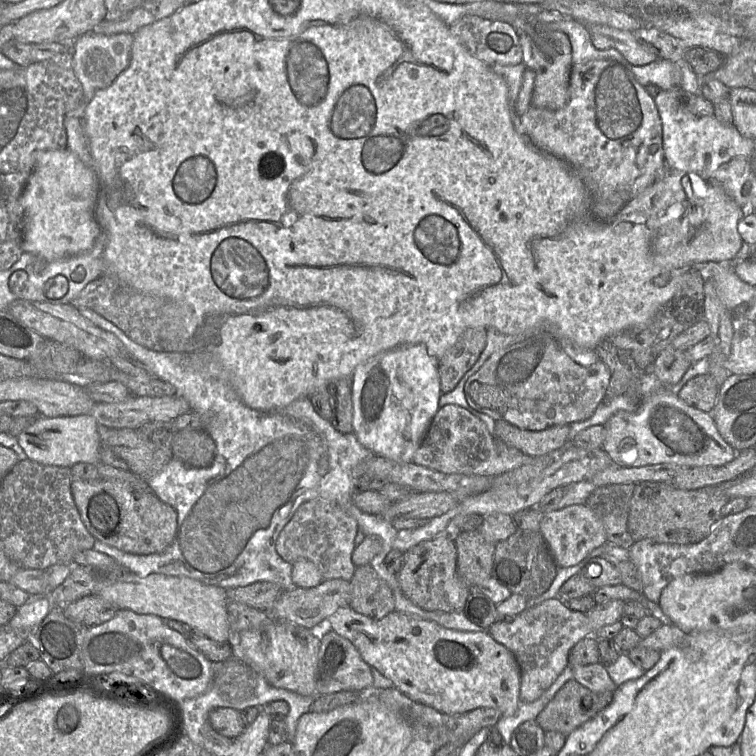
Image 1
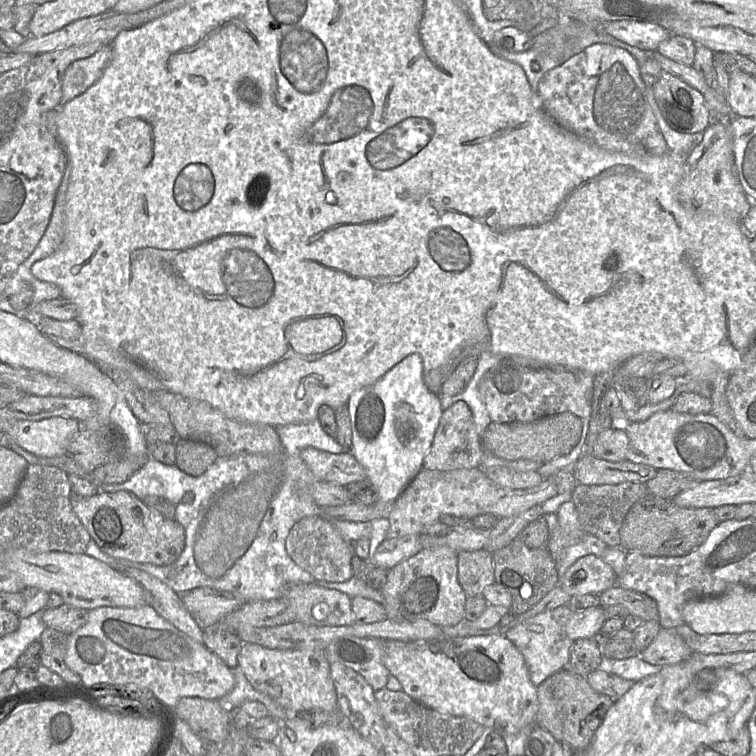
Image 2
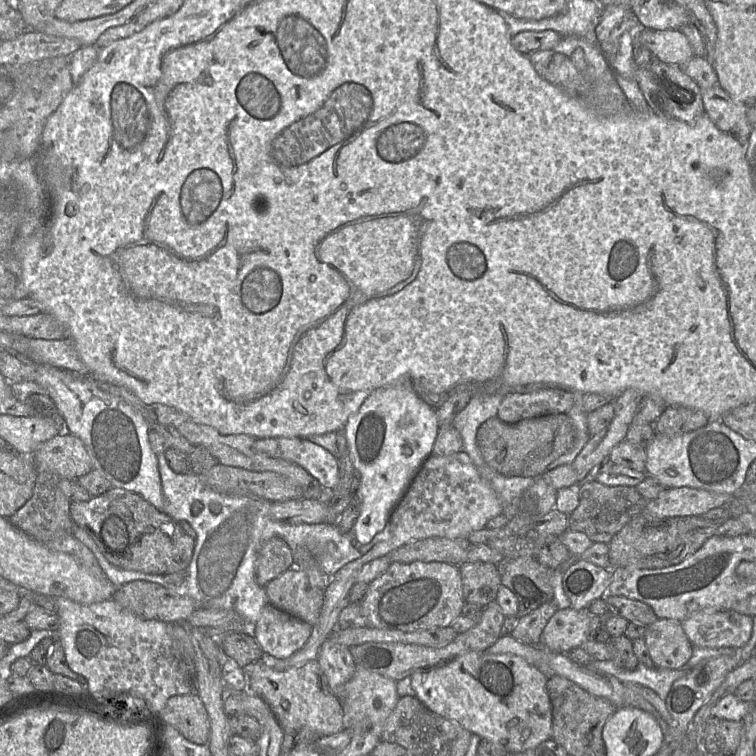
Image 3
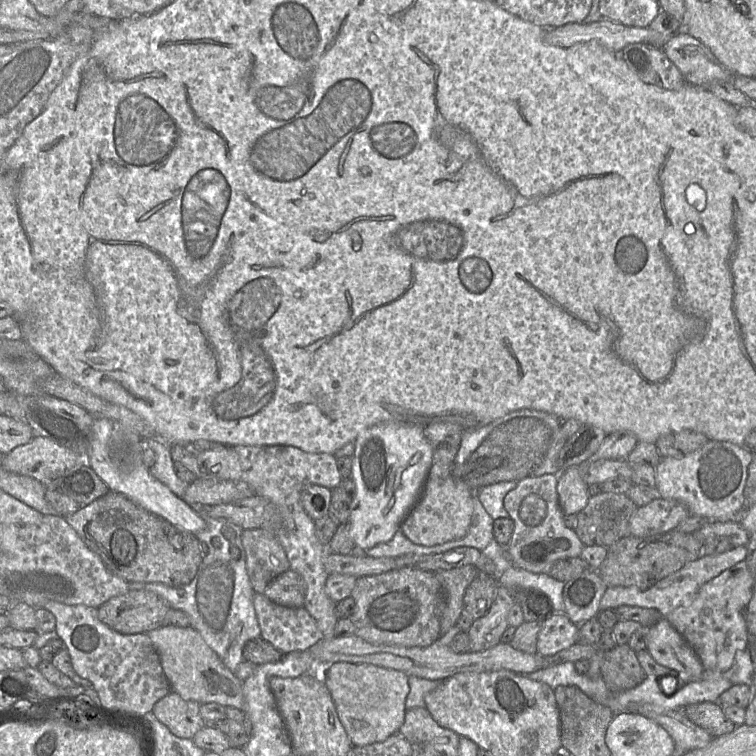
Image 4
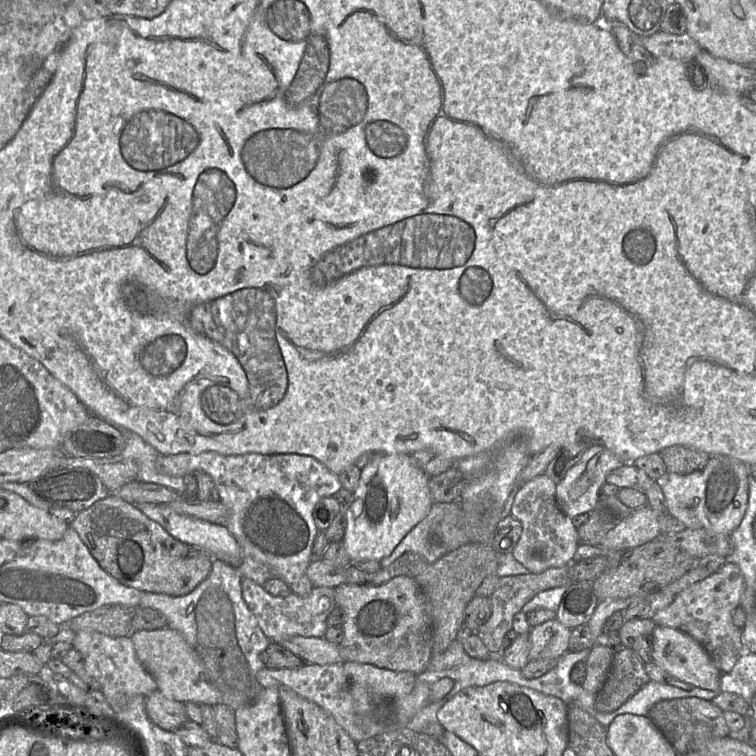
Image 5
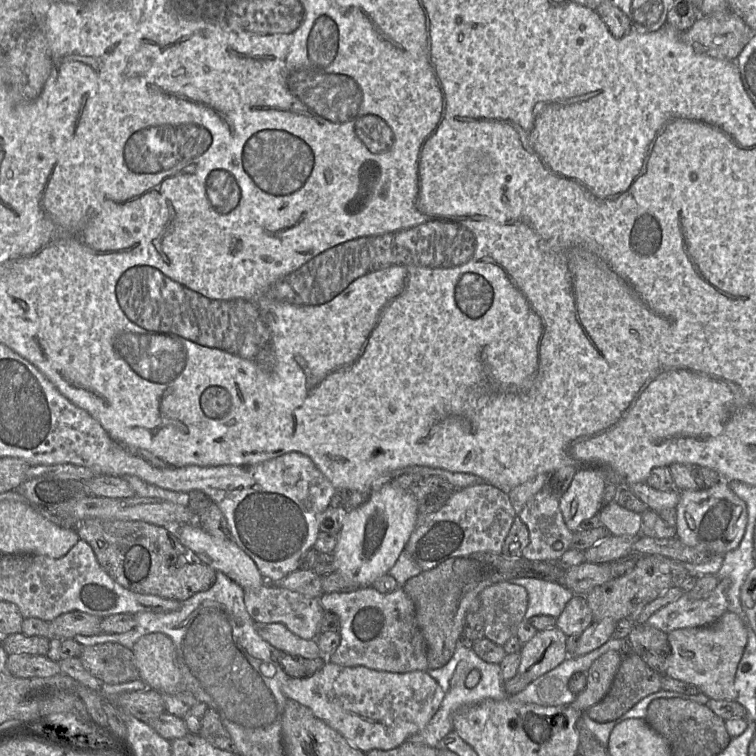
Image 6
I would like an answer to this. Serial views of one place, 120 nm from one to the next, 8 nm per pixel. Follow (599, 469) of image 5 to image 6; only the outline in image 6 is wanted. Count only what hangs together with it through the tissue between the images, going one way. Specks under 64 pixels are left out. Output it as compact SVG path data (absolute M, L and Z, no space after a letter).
M578 469L567 491L558 499L567 528L573 533L580 524L598 514L606 486L606 474L595 470Z

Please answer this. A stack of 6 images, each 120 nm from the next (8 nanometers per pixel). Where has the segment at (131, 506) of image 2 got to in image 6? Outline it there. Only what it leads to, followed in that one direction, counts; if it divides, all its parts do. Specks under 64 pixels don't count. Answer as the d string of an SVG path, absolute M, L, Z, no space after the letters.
M91 518L80 521L76 533L89 544L110 577L130 591L184 601L208 590L215 582L216 571L197 559L163 526L144 521Z

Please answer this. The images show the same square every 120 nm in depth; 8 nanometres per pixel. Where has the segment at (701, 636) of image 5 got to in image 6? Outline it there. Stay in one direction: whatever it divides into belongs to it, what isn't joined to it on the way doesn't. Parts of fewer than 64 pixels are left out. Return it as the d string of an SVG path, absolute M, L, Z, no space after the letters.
M727 578L718 580L715 590L703 600L694 600L684 594L655 612L648 624L666 634L677 629L712 625L728 611L729 585Z

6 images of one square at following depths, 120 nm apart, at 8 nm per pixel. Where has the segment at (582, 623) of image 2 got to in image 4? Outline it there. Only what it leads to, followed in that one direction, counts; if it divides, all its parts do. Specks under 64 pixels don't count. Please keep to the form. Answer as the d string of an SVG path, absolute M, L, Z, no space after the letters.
M554 612L542 622L537 639L537 654L551 657L577 643L579 625L574 624L564 613Z

